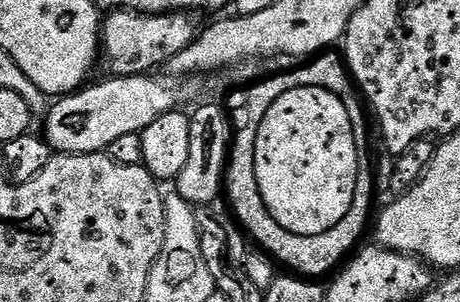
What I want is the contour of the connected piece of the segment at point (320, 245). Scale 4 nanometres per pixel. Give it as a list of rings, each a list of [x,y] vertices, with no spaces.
[[[353,84],[334,92],[344,103],[344,111],[348,111],[348,119],[352,119],[352,135],[356,139],[356,155],[358,156],[358,174],[356,175],[356,195],[352,199],[352,207],[348,207],[348,215],[336,223],[324,235],[308,235],[301,237],[276,223],[260,195],[260,183],[256,183],[256,161],[250,157],[229,157],[226,159],[224,174],[224,197],[230,200],[229,212],[233,220],[240,226],[243,234],[255,241],[257,248],[273,259],[283,270],[303,279],[322,279],[325,273],[333,274],[359,248],[362,236],[366,233],[366,224],[371,224],[370,204],[374,201],[374,169],[370,166],[370,137],[366,134],[366,113],[363,98]]]

